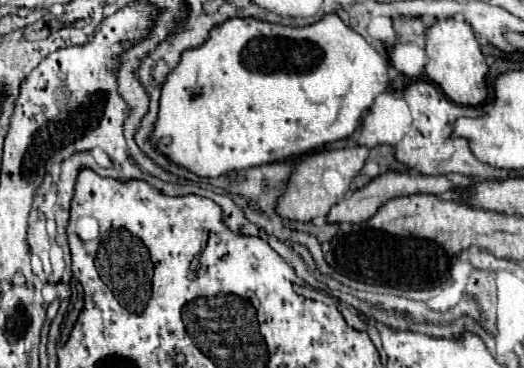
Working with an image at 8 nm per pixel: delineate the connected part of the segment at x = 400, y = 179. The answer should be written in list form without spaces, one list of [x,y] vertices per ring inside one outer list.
[[[387,171],[379,177],[375,177],[367,187],[357,189],[351,197],[343,199],[341,203],[337,203],[337,207],[333,207],[333,211],[327,215],[329,223],[363,223],[367,219],[371,219],[377,209],[381,205],[385,205],[387,201],[395,199],[395,197],[403,197],[403,195],[417,195],[417,193],[433,193],[433,195],[443,195],[443,193],[451,193],[451,191],[463,191],[459,185],[451,183],[447,177],[425,177],[425,175],[413,175],[413,173],[397,173],[397,171]]]

